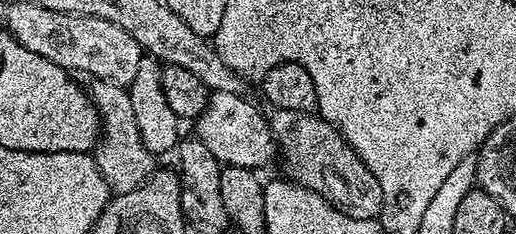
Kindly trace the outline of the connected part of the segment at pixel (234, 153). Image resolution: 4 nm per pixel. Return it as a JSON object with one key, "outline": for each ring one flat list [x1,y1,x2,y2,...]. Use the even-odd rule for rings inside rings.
{"outline":[[212,92,209,93,206,108,197,118,194,119,195,137,199,138,206,148,210,148,210,153,215,156,224,166,241,166,256,170,267,164,278,150,278,143,272,133,269,119,264,118,264,114,252,102,247,102,244,94,234,94,232,92]]}

